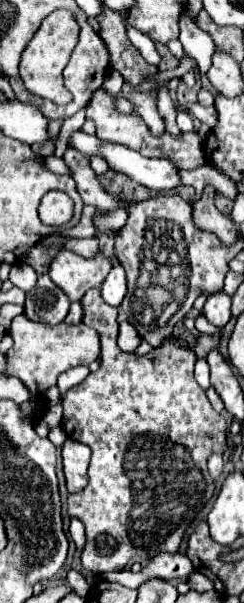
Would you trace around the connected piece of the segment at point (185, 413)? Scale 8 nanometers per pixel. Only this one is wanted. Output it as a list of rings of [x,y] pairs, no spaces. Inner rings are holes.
[[[89,289],[81,301],[83,309],[85,309],[85,317],[83,317],[83,323],[93,327],[99,335],[101,335],[101,367],[99,371],[95,373],[89,373],[89,377],[75,385],[73,389],[69,389],[63,397],[63,429],[65,433],[75,439],[75,441],[81,441],[85,445],[91,447],[93,455],[91,455],[91,465],[89,465],[89,471],[87,471],[87,477],[89,477],[89,483],[83,491],[79,493],[73,493],[69,495],[67,503],[69,503],[69,517],[77,517],[83,521],[85,525],[85,531],[87,531],[87,545],[81,553],[81,565],[95,573],[95,575],[101,575],[101,573],[107,573],[107,571],[121,571],[121,569],[129,569],[135,561],[143,563],[145,559],[151,559],[155,557],[157,553],[165,551],[165,553],[177,553],[179,549],[179,543],[185,535],[185,529],[191,525],[191,521],[195,519],[195,515],[203,509],[203,505],[213,497],[213,479],[209,477],[207,473],[207,457],[211,453],[223,453],[225,451],[225,433],[227,433],[227,423],[225,419],[211,407],[207,395],[205,395],[205,389],[201,389],[193,377],[193,365],[197,361],[193,349],[189,347],[177,347],[175,343],[165,343],[161,347],[161,353],[149,353],[149,355],[133,355],[133,353],[125,353],[117,347],[117,329],[119,329],[119,323],[117,323],[117,315],[119,311],[111,305],[107,305],[103,299],[101,299],[101,293],[99,289]]]

